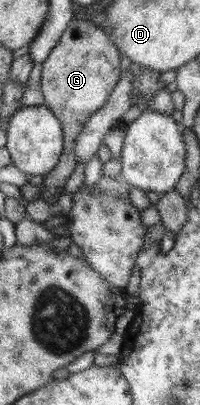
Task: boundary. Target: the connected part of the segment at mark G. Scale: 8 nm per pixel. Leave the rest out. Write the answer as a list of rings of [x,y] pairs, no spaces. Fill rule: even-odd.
[[[73,18],[49,53],[47,60],[42,62],[41,92],[44,104],[55,118],[61,121],[64,140],[64,149],[55,169],[44,176],[43,190],[41,190],[41,200],[44,202],[54,204],[62,196],[62,188],[76,166],[76,154],[72,147],[76,136],[83,130],[88,118],[107,102],[122,75],[119,52],[103,25],[95,25],[83,18]]]

